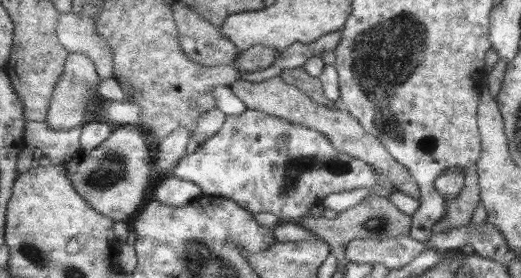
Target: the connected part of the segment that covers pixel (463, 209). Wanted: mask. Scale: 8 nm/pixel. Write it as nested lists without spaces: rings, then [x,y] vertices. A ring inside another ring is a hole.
[[[475,166],[467,169],[461,192],[453,196],[453,198],[447,198],[447,200],[444,201],[445,214],[443,214],[443,218],[432,227],[435,234],[447,232],[455,227],[465,225],[472,219],[472,215],[480,200],[477,175],[477,168]]]

